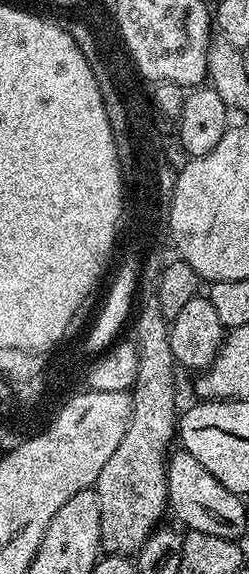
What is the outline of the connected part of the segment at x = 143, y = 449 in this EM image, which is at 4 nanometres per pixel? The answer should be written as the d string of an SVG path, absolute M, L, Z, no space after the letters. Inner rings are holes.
M155 295L149 296L135 321L134 340L139 348L139 373L133 386L133 411L131 422L125 431L125 439L113 451L109 463L101 467L101 475L95 480L94 490L101 511L101 549L107 555L135 555L149 539L152 529L160 524L163 512L168 512L167 504L167 459L172 448L171 440L177 437L177 409L175 413L175 369L177 362L171 353L169 321L163 317Z

